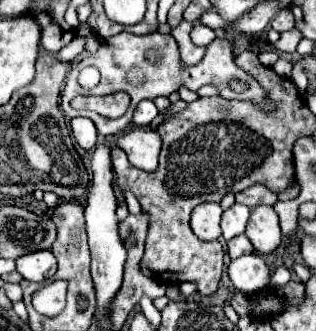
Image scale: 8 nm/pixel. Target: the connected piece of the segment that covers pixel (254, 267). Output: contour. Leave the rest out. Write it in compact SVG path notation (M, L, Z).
M247 254L229 264L229 278L237 290L255 294L269 288L269 268L259 254Z

